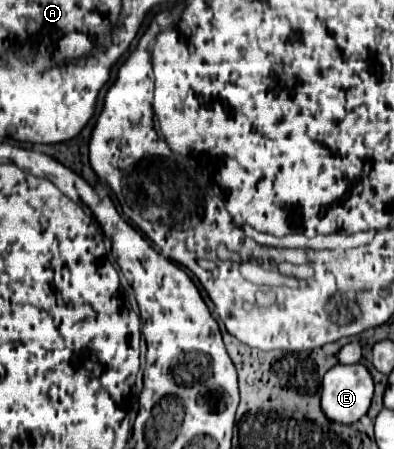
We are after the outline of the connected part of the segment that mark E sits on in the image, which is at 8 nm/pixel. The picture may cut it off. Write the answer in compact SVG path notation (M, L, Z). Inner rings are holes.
M362 363L334 365L322 381L322 411L338 423L356 423L370 409L374 381Z

